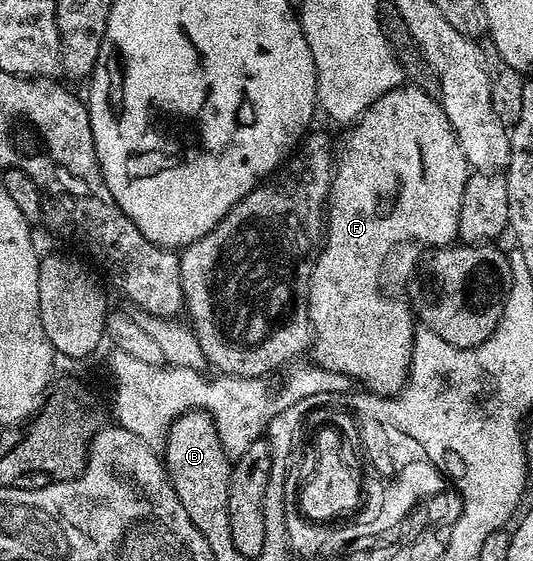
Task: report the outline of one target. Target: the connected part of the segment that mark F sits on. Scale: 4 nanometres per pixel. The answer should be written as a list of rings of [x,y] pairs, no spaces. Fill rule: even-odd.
[[[414,85],[395,87],[385,93],[369,109],[363,112],[354,123],[346,128],[347,136],[343,139],[343,152],[338,152],[337,162],[333,167],[331,189],[325,196],[325,232],[327,236],[321,239],[321,246],[313,259],[311,276],[307,282],[307,316],[311,322],[313,342],[310,344],[311,355],[318,366],[333,369],[337,373],[345,373],[356,384],[364,383],[368,392],[379,397],[394,397],[403,390],[404,381],[411,365],[411,344],[413,342],[413,326],[411,327],[411,311],[407,308],[407,299],[403,296],[403,286],[415,267],[415,262],[423,255],[427,246],[431,249],[450,247],[459,239],[459,218],[461,217],[461,197],[465,197],[465,185],[469,174],[469,164],[461,145],[449,121],[443,112],[443,104],[434,95],[427,95]],[[395,331],[399,337],[399,347],[391,347],[391,351],[383,351],[383,347],[375,347],[375,335],[371,333]]]

